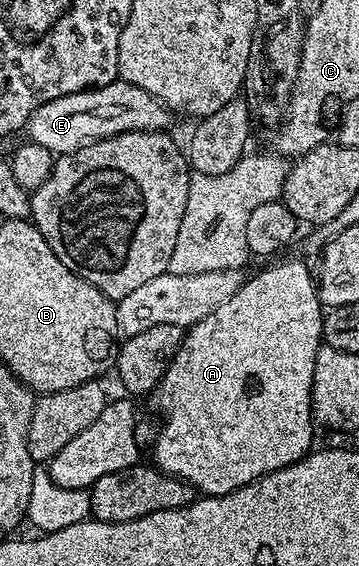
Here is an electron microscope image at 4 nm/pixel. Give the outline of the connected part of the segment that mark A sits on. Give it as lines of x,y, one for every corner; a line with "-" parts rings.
276,260
276,261
275,261
275,262
274,262
274,263
271,263
271,264
275,264
275,263
276,263
276,265
271,265
271,266
269,266
269,267
268,267
268,269
263,269
263,270
261,270
261,271
260,271
260,273
255,273
255,274
253,274
253,275
252,275
252,277
251,277
251,274
250,274
250,276
248,276
248,277
247,277
247,278
246,278
246,280
244,280
244,283
243,283
243,285
242,285
242,287
240,287
240,289
239,289
239,290
237,290
237,291
236,291
236,293
234,293
234,294
233,294
233,295
229,295
229,299
225,299
225,303
221,303
221,307
217,307
217,311
213,311
213,312
212,312
212,313
210,313
210,314
209,314
209,315
205,315
205,319
201,319
201,323
197,323
197,324
196,324
196,325
192,325
192,326
190,326
190,328
188,328
188,329
187,329
187,330
186,330
186,332
184,332
184,335
183,335
183,342
182,342
182,343
181,343
181,347
180,347
180,348
179,348
179,350
178,350
178,351
177,351
177,355
176,355
176,356
175,356
175,357
174,357
174,358
173,358
173,359
172,359
172,361
171,361
171,362
170,362
170,363
169,363
169,367
168,367
168,368
167,368
167,370
166,370
166,371
165,371
165,375
164,375
164,376
163,376
163,378
161,378
161,379
160,379
160,380
159,380
159,386
157,386
157,388
155,388
155,392
154,392
154,394
153,394
153,400
155,400
155,405
156,405
156,407
157,407
157,408
159,408
159,413
160,413
160,415
161,415
161,416
163,416
163,434
161,434
161,435
160,435
160,437
159,437
159,438
157,438
157,439
156,439
156,441
155,441
155,458
153,458
153,464
154,464
154,466
155,466
155,468
157,468
157,469
160,469
160,471
162,471
162,472
163,472
163,473
168,473
168,474
169,474
169,476
171,476
171,477
180,477
180,478
181,478
181,479
182,479
182,481
188,481
188,482
189,482
189,484
190,484
190,485
191,485
191,486
192,486
192,487
194,487
194,488
195,488
195,490
196,490
196,491
198,491
198,492
199,492
199,493
200,493
200,494
202,494
202,496
204,496
204,497
220,497
220,496
221,496
221,495
229,495
229,491
237,491
237,490
238,490
238,489
240,489
240,488
241,488
241,487
245,487
245,486
246,486
246,485
248,485
248,484
249,484
249,483
253,483
253,482
254,482
254,481
255,481
255,480
256,480
256,479
257,479
257,478
259,478
259,477
264,477
264,476
265,476
265,475
269,475
269,474
270,474
270,473
272,473
272,472
273,472
273,471
277,471
277,470
278,470
278,469
280,469
280,468
281,468
281,467
289,467
289,466
290,466
290,465
292,465
292,464
293,464
293,463
297,463
297,462
298,462
298,461
300,461
300,459
301,459
301,458
303,458
303,457
305,457
305,456
307,456
307,454
308,454
308,453
310,453
310,452
312,452
312,449
313,449
313,445
311,445
311,436
313,436
313,435
314,435
314,433
315,433
315,432
317,432
317,426
316,426
316,424
315,424
315,422
314,422
314,420
313,420
313,418
312,418
312,415
311,415
311,388
312,388
312,387
313,387
313,367
314,367
314,366
315,366
315,360
316,360
316,359
317,359
317,351
318,351
318,350
319,350
319,346
320,346
320,345
322,345
322,344
323,344
323,315
324,315
324,312
325,312
325,307
324,307
324,305
322,305
322,304
321,304
321,302
319,302
319,290
318,290
318,288
317,288
317,281
316,281
316,278
315,278
315,277
314,277
314,276
313,276
313,273
312,273
312,270
311,270
311,273
310,273
310,271
309,271
309,270
307,270
307,265
306,265
306,263
305,263
305,262
303,262
303,261
279,261
279,262
278,262
278,261
279,261
279,260

